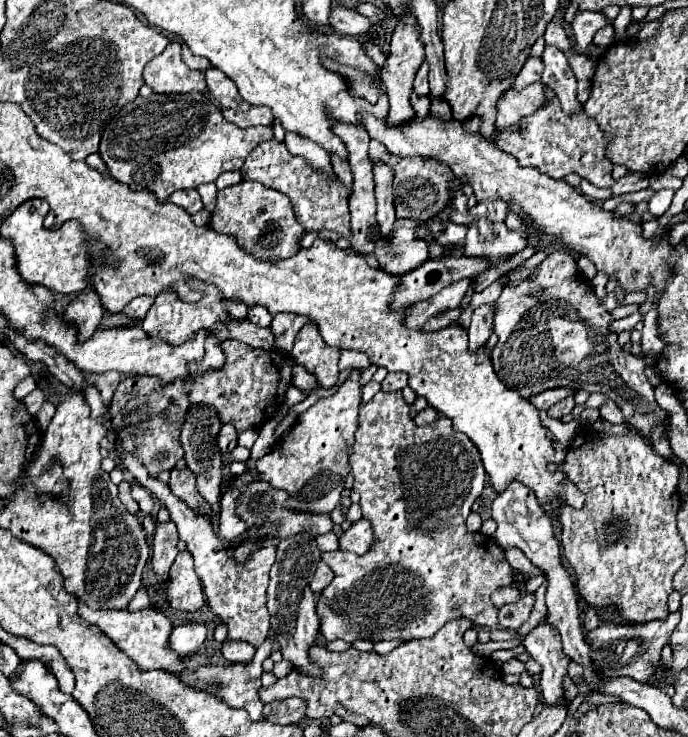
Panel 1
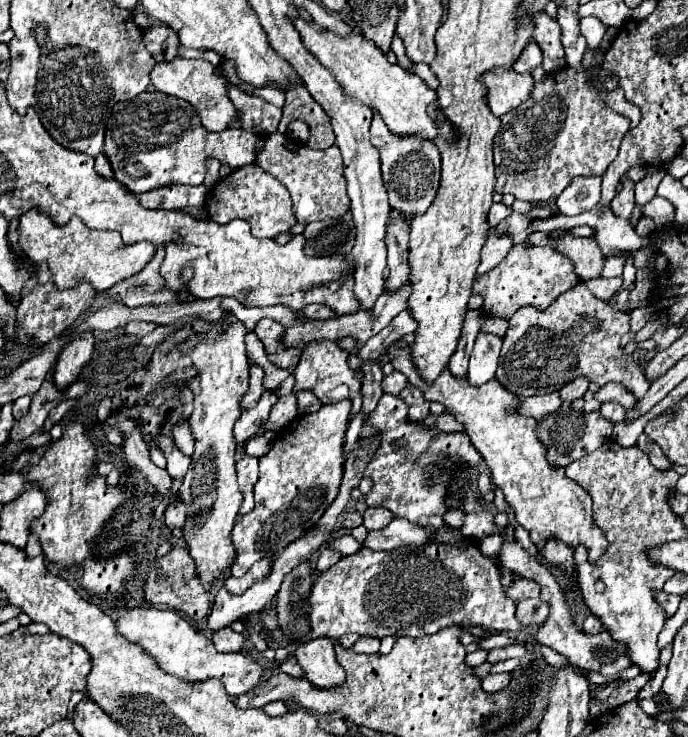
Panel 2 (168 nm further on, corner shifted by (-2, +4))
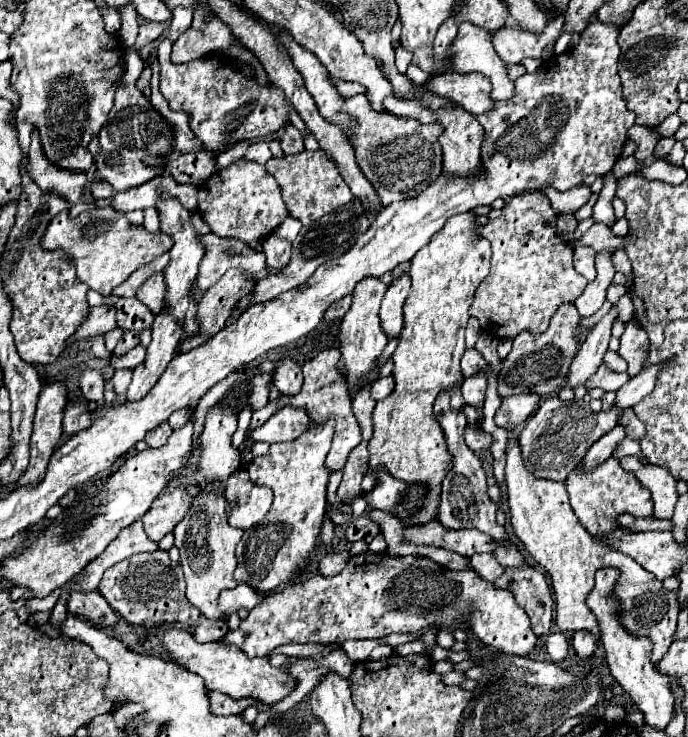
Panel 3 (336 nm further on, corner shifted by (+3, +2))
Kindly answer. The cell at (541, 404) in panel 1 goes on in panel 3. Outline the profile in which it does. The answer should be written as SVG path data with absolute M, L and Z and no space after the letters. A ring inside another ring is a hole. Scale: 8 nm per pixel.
M518 394L518 398L502 400L502 406L496 412L496 426L504 430L514 430L516 426L524 424L536 410L540 396L536 394Z

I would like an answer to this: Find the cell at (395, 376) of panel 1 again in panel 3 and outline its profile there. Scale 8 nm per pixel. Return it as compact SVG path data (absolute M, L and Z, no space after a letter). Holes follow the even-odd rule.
M388 376L388 378L378 378L374 384L372 384L372 398L378 402L378 400L382 400L382 398L386 398L390 392L392 392L392 388L394 388L394 380L392 380L392 376Z

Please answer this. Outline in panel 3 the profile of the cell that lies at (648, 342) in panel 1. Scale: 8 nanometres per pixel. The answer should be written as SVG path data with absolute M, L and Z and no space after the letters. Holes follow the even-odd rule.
M650 366L642 370L636 378L628 380L618 392L614 406L610 410L600 410L592 412L588 404L580 402L564 402L558 396L552 396L540 404L536 414L524 424L520 432L520 450L522 450L522 460L524 466L536 476L536 478L548 478L548 480L566 480L566 476L578 466L582 456L588 452L588 448L608 434L620 420L622 412L626 408L636 406L650 390L654 390L654 382L658 376L658 368Z

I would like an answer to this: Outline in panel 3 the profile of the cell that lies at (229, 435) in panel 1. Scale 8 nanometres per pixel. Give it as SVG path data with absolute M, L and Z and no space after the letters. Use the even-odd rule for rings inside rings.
M284 406L278 414L274 414L264 426L250 432L250 440L254 442L294 442L300 434L310 428L312 420L304 408Z

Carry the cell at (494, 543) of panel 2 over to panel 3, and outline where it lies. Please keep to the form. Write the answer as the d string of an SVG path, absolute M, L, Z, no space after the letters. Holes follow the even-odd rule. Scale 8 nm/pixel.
M492 553L474 554L470 558L470 566L488 582L502 576L504 572L504 568L498 564Z

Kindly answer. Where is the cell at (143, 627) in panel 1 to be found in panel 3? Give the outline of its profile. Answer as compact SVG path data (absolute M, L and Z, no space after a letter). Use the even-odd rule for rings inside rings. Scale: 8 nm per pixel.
M170 628L164 632L164 646L180 666L190 670L192 674L202 676L208 690L218 690L234 700L254 698L264 706L274 706L296 688L296 678L288 672L286 666L274 668L270 666L268 658L248 658L238 646L226 642L200 644L190 632Z

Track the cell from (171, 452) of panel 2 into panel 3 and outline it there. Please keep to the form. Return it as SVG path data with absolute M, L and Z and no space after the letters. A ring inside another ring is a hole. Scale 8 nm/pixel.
M162 422L162 426L156 426L154 430L150 430L150 434L146 434L144 442L150 446L150 448L162 448L166 444L166 440L170 438L172 434L172 428L168 422Z

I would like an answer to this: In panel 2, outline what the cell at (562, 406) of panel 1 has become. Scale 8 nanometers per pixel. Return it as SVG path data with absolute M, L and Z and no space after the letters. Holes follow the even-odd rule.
M579 378L579 380L571 380L571 384L565 384L561 390L559 390L559 396L561 396L561 402L573 402L577 398L583 398L583 394L587 392L589 384L587 380Z

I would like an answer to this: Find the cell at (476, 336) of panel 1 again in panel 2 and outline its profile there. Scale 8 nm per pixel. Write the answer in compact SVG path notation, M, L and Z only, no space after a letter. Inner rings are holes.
M485 332L477 334L471 360L469 360L469 372L467 372L471 384L485 384L487 380L495 378L499 352L501 352L499 336L485 334Z

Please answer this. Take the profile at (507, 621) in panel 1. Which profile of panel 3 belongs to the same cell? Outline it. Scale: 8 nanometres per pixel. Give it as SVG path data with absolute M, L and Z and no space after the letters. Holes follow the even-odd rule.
M530 564L506 568L506 572L494 580L494 586L514 594L516 604L524 608L524 612L530 616L536 636L550 632L554 600L540 570L532 568Z

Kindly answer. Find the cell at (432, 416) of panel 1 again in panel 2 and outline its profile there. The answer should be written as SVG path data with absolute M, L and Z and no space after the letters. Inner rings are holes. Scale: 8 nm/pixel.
M443 412L443 414L439 414L437 416L437 420L435 420L435 426L437 426L437 430L443 430L443 432L455 432L455 430L465 430L449 412Z

